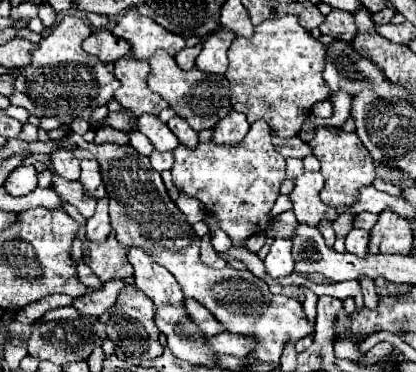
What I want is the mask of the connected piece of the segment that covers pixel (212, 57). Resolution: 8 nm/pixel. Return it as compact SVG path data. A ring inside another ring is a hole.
M218 28L214 34L210 34L202 44L200 56L196 58L196 68L200 68L202 72L224 74L228 68L226 50L234 38L236 36L224 28Z

